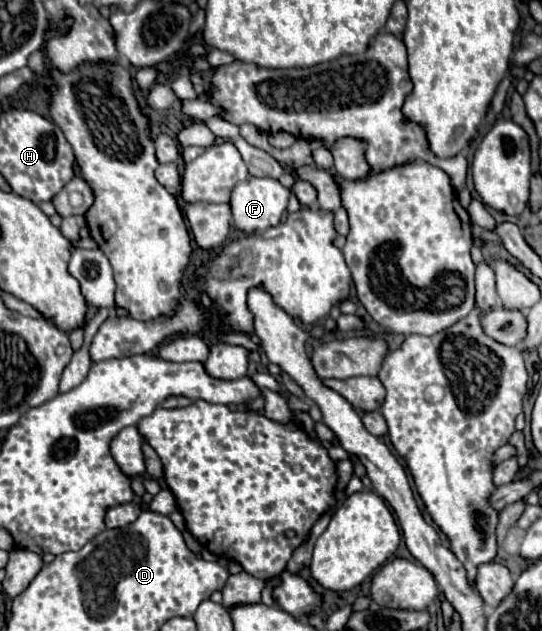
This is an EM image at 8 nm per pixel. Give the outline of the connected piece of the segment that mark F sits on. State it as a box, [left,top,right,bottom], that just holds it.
[230,178,290,232]

